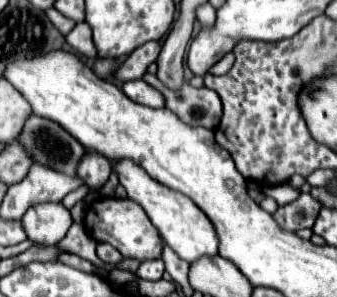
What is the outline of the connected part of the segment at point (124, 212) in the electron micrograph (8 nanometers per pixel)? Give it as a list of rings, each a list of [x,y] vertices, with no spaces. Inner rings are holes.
[[[97,198],[87,208],[85,228],[97,242],[107,242],[113,248],[117,248],[123,258],[135,258],[139,262],[161,258],[163,240],[161,240],[157,228],[151,224],[151,220],[147,218],[145,210],[139,208],[139,204],[129,200],[129,198],[125,198],[125,200],[119,200],[119,198]]]

